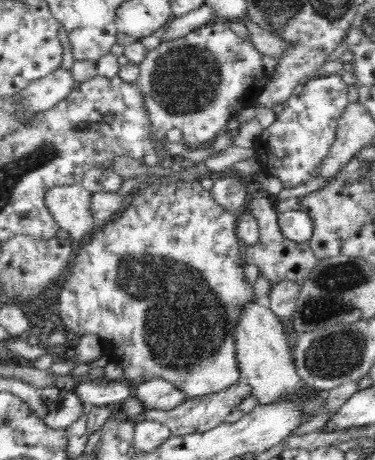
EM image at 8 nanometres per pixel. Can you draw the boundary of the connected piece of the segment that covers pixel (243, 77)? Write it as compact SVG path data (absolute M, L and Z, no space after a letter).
M208 23L196 28L183 37L160 43L155 49L147 51L140 69L136 85L143 96L146 116L149 118L151 132L157 139L167 139L166 132L179 128L187 148L200 148L226 130L226 124L234 119L244 108L250 108L267 86L267 73L262 64L263 54L250 40L242 39L225 23Z

